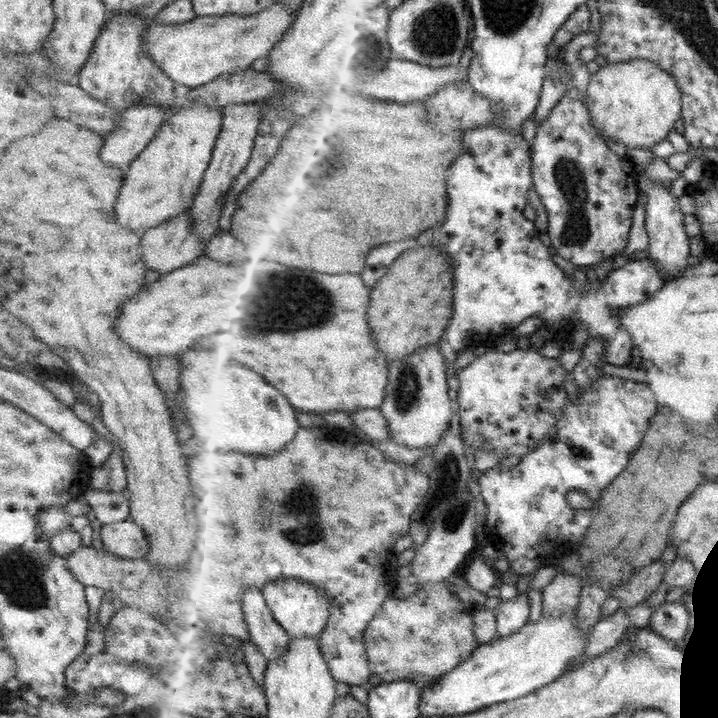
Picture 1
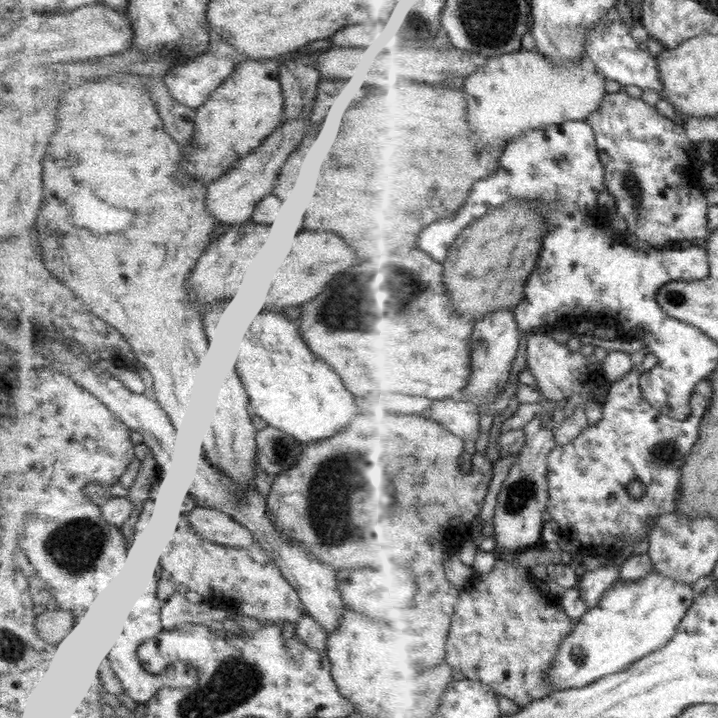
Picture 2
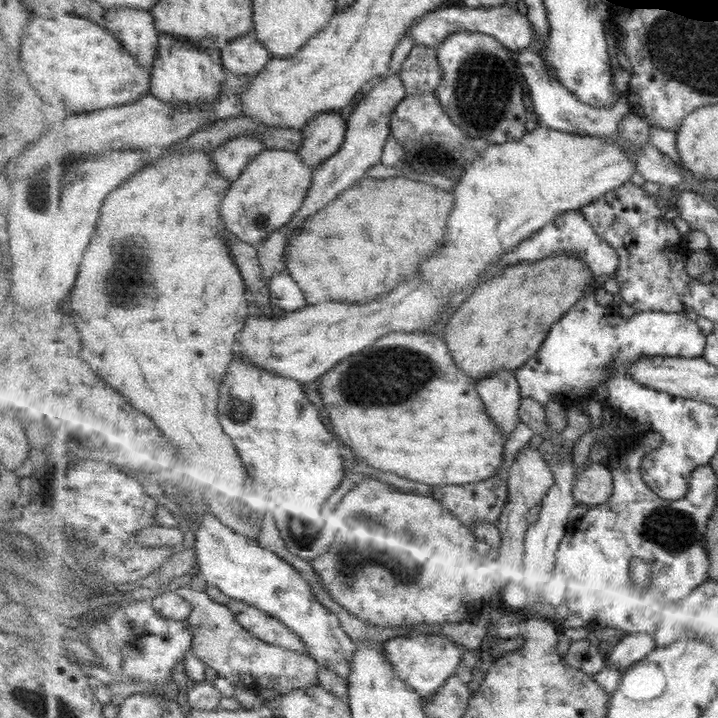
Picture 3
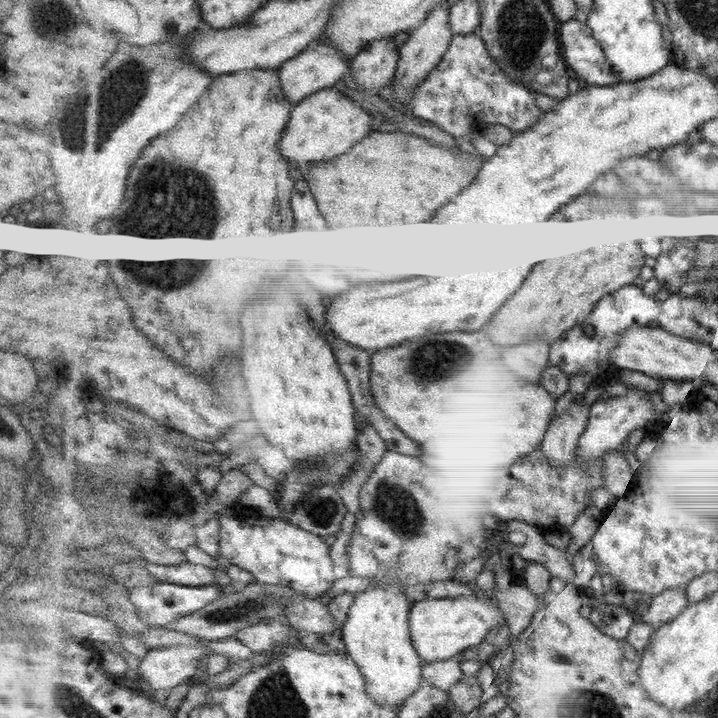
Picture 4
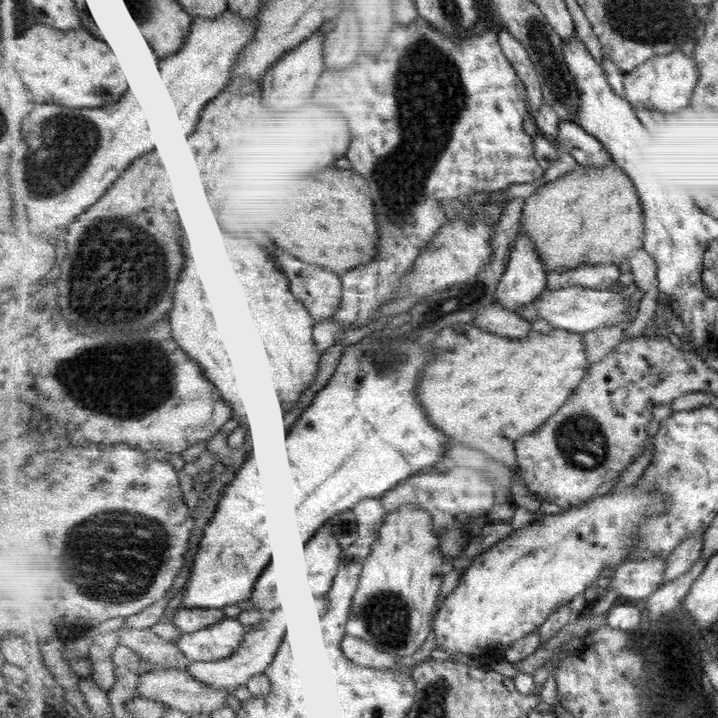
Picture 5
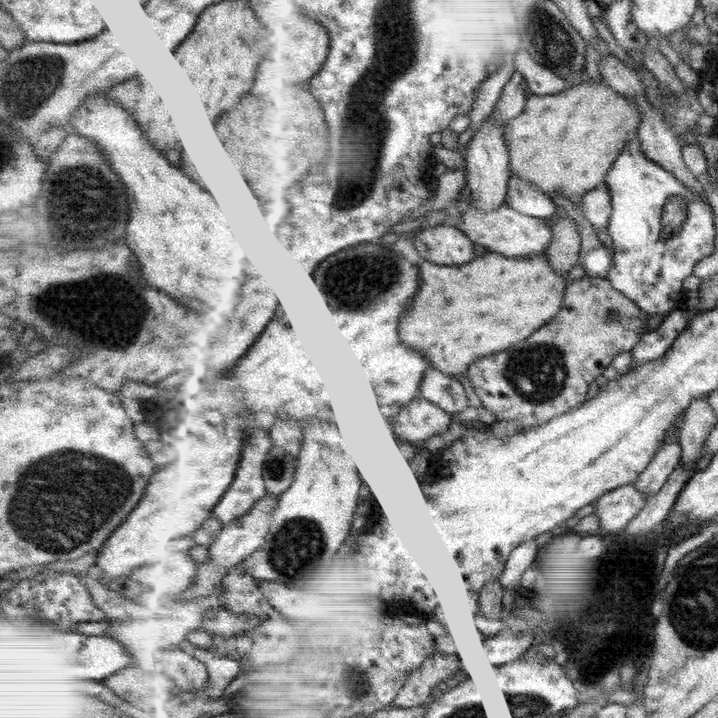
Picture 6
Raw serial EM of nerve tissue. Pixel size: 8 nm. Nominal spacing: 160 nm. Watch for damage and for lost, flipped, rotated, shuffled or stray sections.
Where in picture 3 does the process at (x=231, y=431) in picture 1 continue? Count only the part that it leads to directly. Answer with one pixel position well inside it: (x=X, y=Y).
(x=282, y=439)

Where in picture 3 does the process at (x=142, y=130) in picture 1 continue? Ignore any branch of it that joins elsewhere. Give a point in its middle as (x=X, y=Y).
(x=230, y=161)

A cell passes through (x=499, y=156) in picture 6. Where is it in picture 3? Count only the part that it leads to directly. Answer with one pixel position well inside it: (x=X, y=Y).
(x=501, y=393)

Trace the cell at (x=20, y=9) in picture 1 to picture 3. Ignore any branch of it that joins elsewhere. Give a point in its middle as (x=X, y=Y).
(x=73, y=63)

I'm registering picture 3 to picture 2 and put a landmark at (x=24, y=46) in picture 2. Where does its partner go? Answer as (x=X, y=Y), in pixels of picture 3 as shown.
(x=53, y=148)

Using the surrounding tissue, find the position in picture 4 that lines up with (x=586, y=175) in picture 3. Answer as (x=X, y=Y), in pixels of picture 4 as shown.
(x=623, y=133)

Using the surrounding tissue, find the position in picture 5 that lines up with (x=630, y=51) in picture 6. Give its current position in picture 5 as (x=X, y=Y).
(x=652, y=113)

